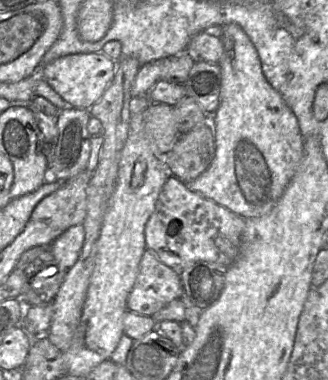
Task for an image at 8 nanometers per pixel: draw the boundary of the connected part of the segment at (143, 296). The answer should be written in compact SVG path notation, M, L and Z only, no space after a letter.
M146 248L135 284L127 298L127 309L153 316L172 300L180 299L183 293L179 272L164 264Z

